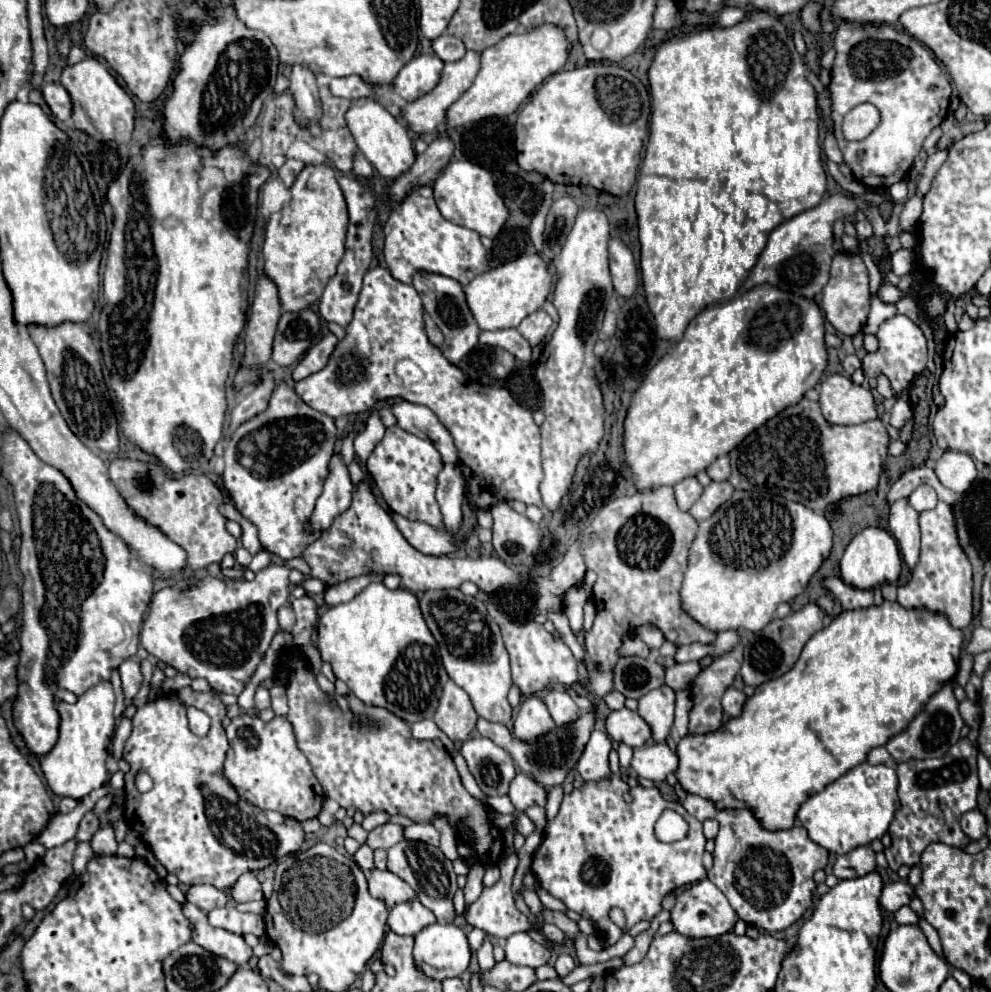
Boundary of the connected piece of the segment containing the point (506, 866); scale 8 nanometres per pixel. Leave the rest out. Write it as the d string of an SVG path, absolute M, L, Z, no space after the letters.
M512 852L512 854L506 858L506 862L500 864L502 876L500 876L498 884L494 884L492 888L484 888L484 892L480 894L480 898L466 908L466 920L468 920L470 926L480 928L480 930L484 930L486 934L496 936L496 938L508 938L508 936L512 936L512 934L516 934L516 932L526 932L526 930L534 928L534 926L528 922L528 918L514 906L514 898L512 898L512 890L510 890L510 886L512 886L512 876L514 876L514 872L516 872L518 862L520 862L520 860L518 860L518 854Z

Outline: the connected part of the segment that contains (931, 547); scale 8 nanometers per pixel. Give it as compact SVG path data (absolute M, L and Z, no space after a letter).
M938 502L934 510L920 512L920 530L922 530L922 548L920 562L914 566L910 580L904 586L898 586L898 602L904 608L926 608L932 612L942 612L950 618L952 626L966 628L972 618L972 564L964 550L960 550L952 508L944 502Z

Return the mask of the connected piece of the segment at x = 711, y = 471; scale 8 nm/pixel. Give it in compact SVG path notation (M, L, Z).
M728 456L716 458L716 460L706 468L706 472L708 472L708 476L710 476L712 480L728 480L728 476L730 476L730 460L728 460Z

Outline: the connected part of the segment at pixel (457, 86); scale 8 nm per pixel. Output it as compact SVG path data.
M466 52L466 56L458 62L452 64L444 64L442 68L442 76L440 82L436 84L434 90L430 90L426 96L410 102L404 110L402 110L402 118L406 122L406 126L410 126L414 132L418 134L426 134L426 132L436 132L438 126L444 122L446 110L450 104L454 104L454 100L458 100L458 96L462 96L462 92L466 92L466 88L470 88L474 76L478 74L480 68L480 54L478 52Z

